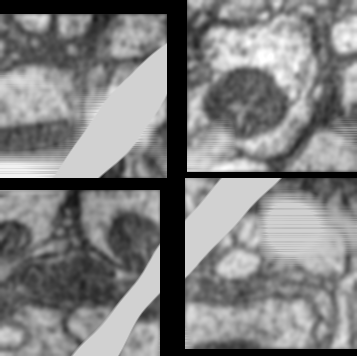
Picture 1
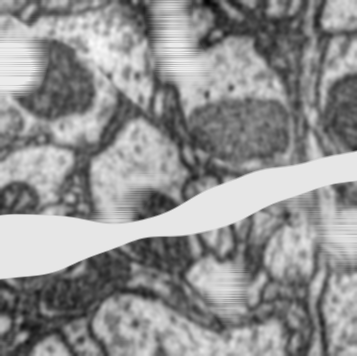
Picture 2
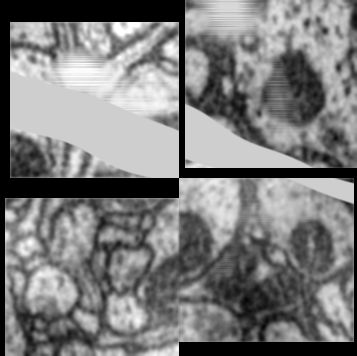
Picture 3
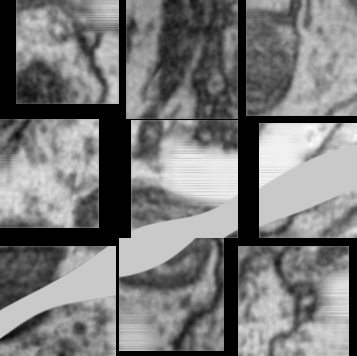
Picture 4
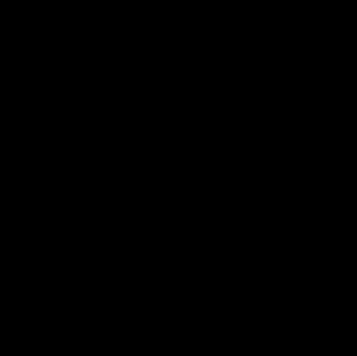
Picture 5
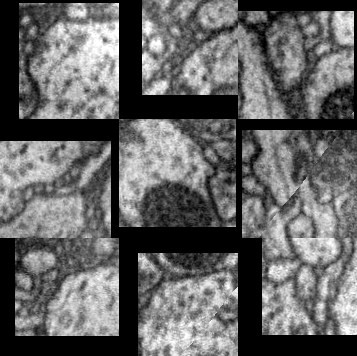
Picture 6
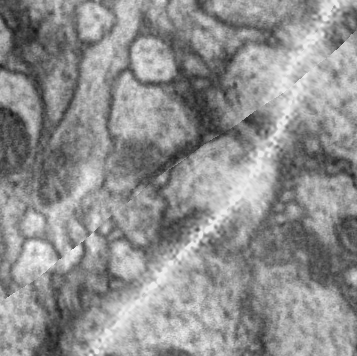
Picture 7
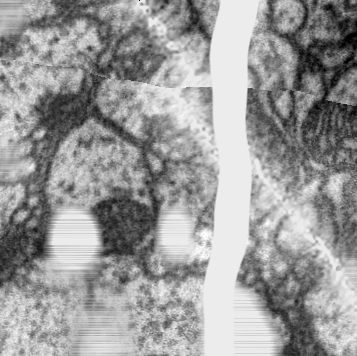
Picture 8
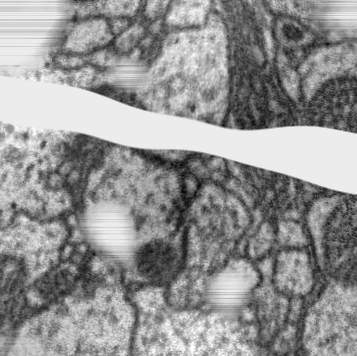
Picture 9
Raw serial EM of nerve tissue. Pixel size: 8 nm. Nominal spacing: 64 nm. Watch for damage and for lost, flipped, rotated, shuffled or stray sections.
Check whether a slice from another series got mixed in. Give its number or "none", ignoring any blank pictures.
4

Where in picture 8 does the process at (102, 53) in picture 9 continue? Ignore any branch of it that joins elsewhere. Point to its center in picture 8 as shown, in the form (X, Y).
(122, 18)

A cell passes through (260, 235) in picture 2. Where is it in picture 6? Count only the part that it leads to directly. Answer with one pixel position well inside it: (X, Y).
(284, 164)

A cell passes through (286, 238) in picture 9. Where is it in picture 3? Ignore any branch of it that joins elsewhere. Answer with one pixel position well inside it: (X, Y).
(29, 247)

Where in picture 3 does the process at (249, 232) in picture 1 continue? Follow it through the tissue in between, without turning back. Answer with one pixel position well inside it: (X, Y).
(124, 269)

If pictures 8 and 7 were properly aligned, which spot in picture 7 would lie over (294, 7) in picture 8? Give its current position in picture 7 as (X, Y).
(82, 12)

